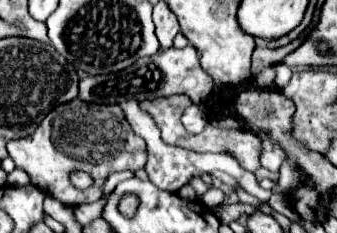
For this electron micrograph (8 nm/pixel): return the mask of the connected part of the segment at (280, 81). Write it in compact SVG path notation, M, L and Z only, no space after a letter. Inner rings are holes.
M278 64L274 70L276 70L276 80L274 80L276 88L284 88L284 86L290 82L292 70L290 70L290 68L286 68L286 64Z

